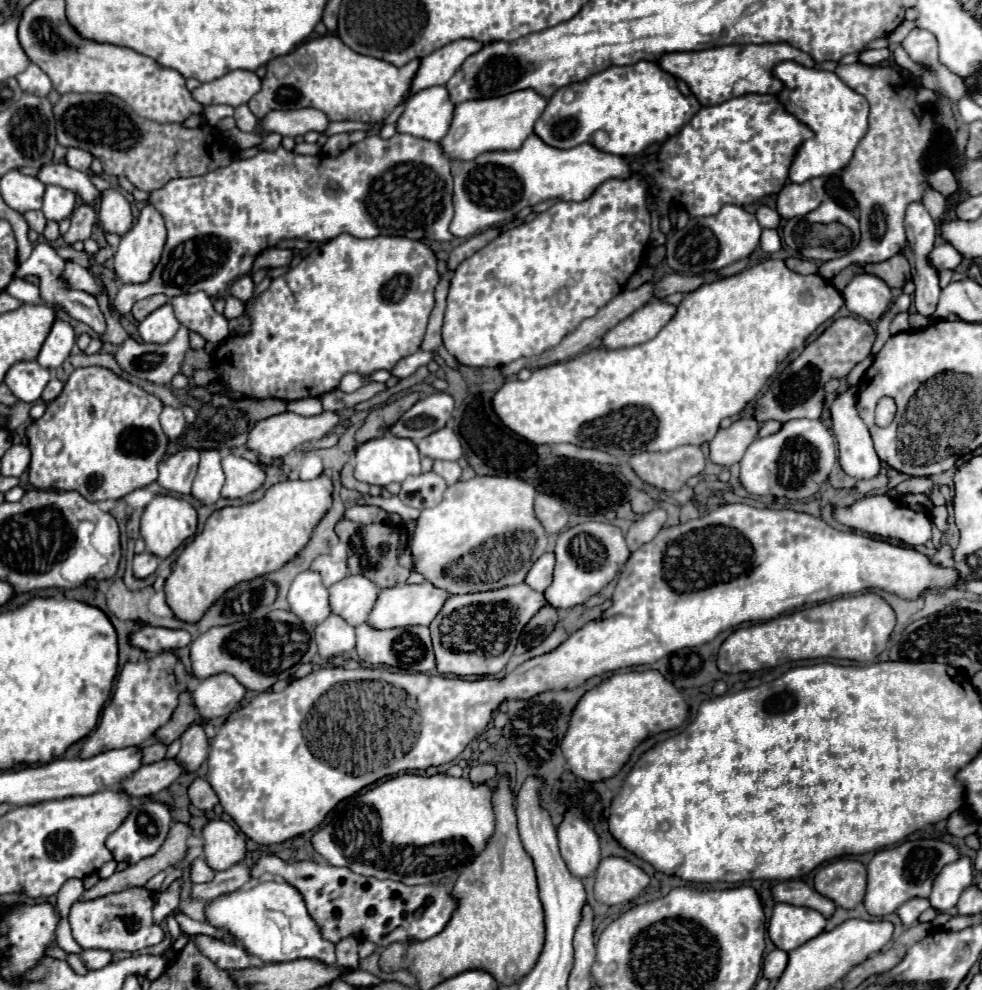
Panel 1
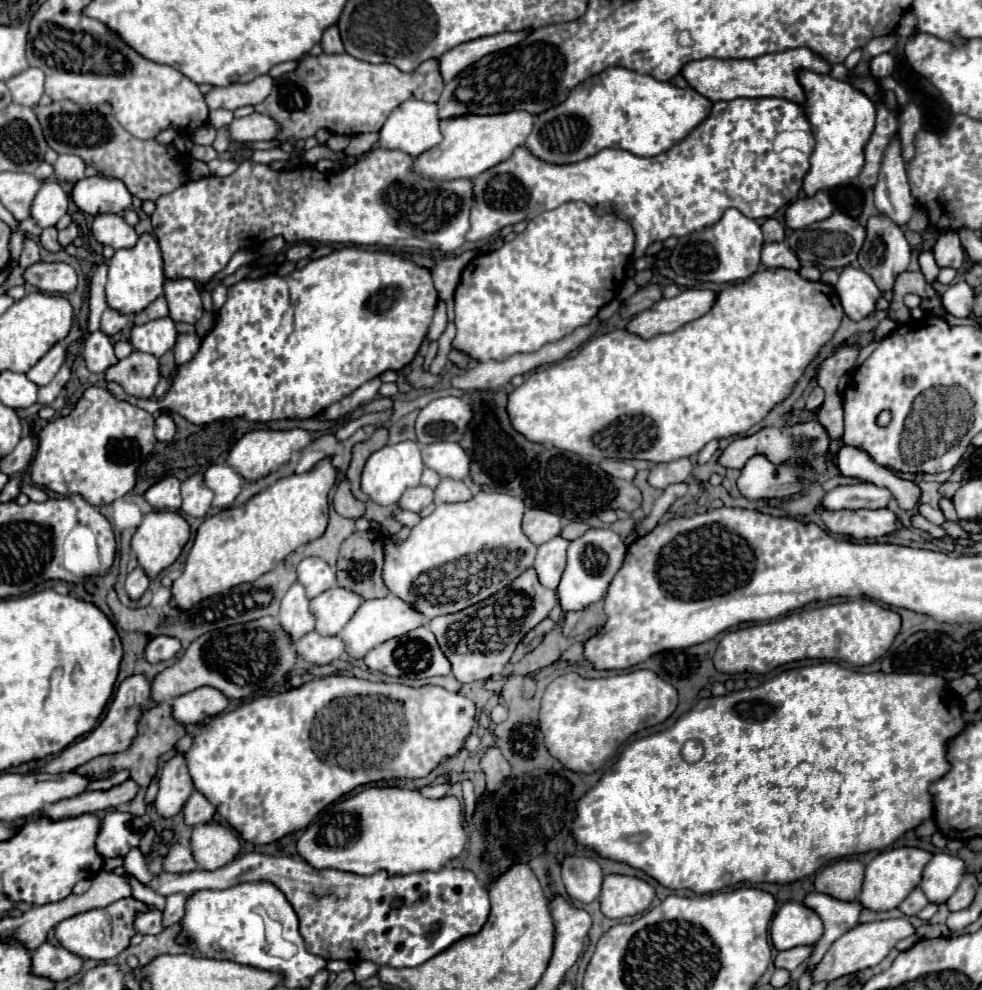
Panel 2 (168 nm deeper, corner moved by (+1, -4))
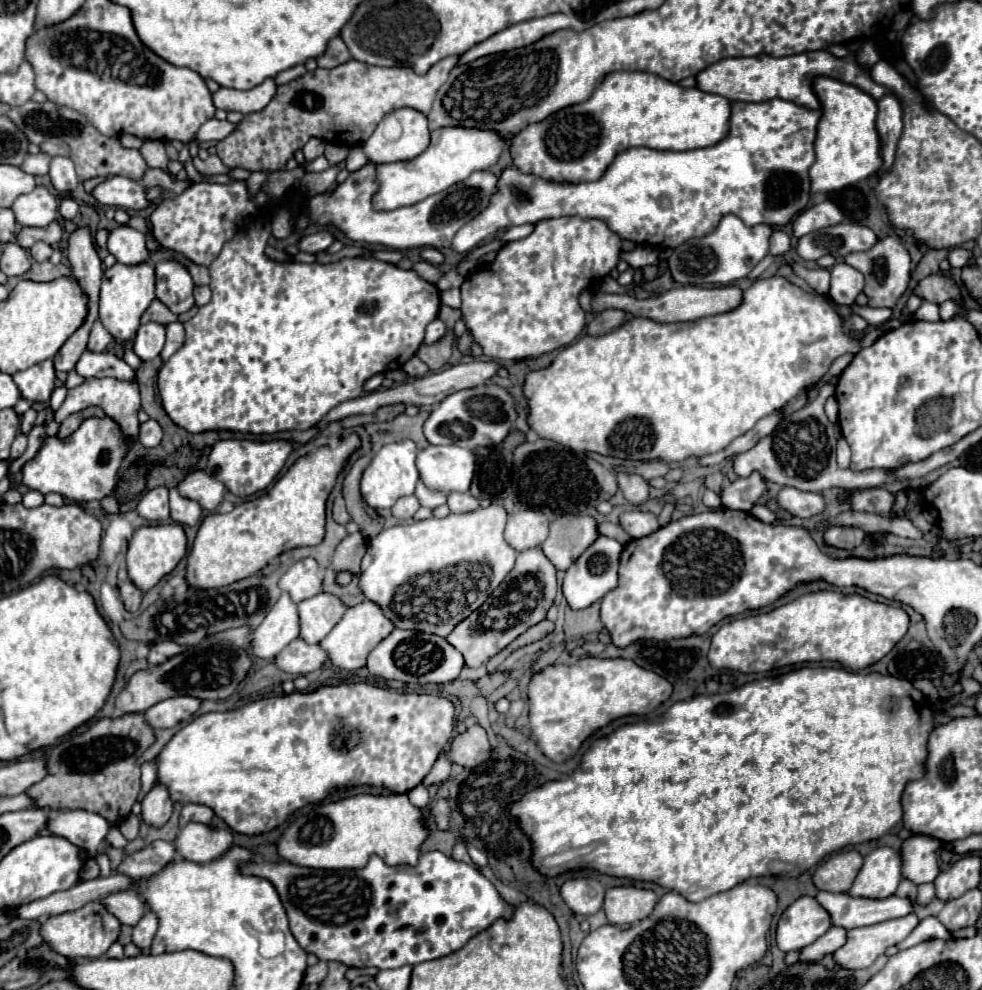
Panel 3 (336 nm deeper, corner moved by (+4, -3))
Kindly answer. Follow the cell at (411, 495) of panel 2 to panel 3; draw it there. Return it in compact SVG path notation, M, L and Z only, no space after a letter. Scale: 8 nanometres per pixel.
M406 495L406 497L400 497L400 499L394 503L392 515L394 515L394 517L400 517L400 519L410 519L418 509L420 509L420 503L418 503L416 495Z

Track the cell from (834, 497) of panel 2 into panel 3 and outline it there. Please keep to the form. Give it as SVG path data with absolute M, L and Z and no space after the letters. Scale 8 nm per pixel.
M784 487L778 495L778 503L782 509L790 511L796 517L812 517L820 515L826 507L826 501L820 493L800 491L794 487Z

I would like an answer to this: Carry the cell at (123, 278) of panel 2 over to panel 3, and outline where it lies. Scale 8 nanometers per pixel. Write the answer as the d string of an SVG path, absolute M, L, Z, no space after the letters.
M114 263L110 269L104 271L102 277L102 287L100 287L100 321L112 335L120 341L130 341L134 339L138 327L140 327L140 317L148 309L148 305L156 297L156 273L152 263L138 263L138 265L124 265L124 263Z

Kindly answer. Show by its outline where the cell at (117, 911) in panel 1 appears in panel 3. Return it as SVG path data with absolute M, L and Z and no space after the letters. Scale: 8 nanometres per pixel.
M96 901L96 903L86 903L76 911L44 919L40 933L44 941L52 947L52 951L68 959L98 959L108 951L108 947L114 941L118 941L120 921L112 913L108 913L108 909L100 901Z

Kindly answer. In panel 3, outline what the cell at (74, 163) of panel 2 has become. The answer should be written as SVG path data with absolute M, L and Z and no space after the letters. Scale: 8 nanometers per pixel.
M52 157L50 179L56 191L74 191L78 185L78 175L74 171L74 161L70 157Z

